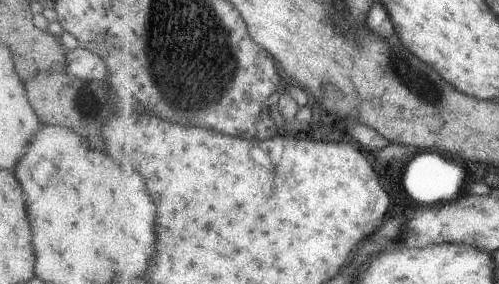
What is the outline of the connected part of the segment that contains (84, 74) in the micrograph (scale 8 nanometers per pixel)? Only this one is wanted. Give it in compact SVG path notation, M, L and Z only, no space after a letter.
M83 48L68 49L65 72L85 81L103 82L107 76L107 68L103 66L103 60L97 54Z

